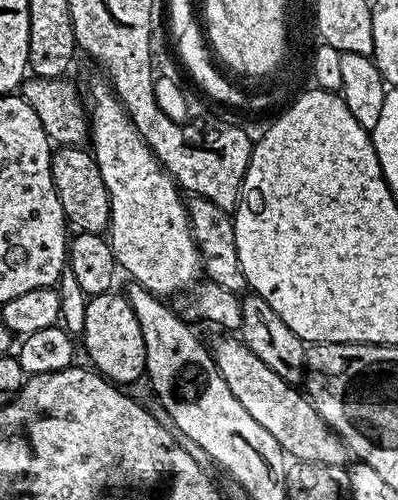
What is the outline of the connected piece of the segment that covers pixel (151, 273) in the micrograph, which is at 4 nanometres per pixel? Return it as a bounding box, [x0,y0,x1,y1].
[85,79,201,298]

